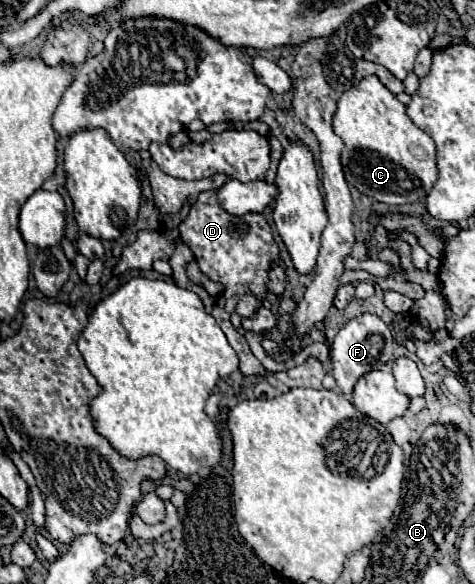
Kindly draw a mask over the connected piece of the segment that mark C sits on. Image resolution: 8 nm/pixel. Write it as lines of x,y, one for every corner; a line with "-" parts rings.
365,77
337,101
333,129
343,139
343,173
349,185
385,205
425,201
437,183
435,141
407,115
407,107
375,77

